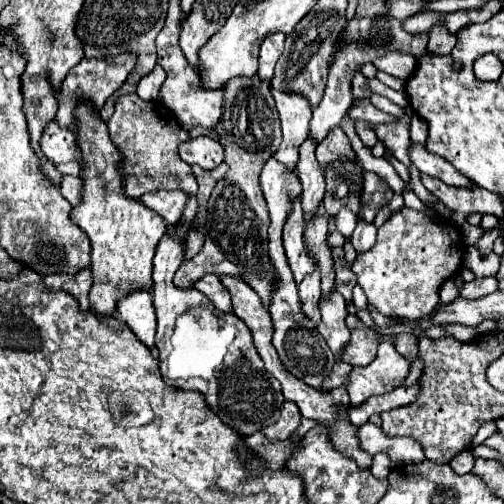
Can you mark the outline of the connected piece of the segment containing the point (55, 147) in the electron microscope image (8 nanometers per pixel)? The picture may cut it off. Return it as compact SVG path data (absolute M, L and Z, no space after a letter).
M55 120L45 126L39 146L41 146L41 152L55 164L71 162L77 156L75 134L67 128L61 128Z

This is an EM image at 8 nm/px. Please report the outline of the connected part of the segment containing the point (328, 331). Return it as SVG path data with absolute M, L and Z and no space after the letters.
M333 290L329 298L321 300L321 324L317 330L327 340L337 362L341 362L339 354L343 354L343 346L347 346L351 338L351 332L345 326L345 316L347 316L347 304L337 290Z

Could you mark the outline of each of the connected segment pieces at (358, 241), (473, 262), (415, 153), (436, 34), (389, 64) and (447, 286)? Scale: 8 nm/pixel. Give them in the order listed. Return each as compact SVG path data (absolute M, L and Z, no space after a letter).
M359 220L353 232L351 244L357 252L365 252L365 250L371 250L371 246L375 244L375 236L377 236L377 228L373 224L365 224Z
M469 246L467 254L463 258L463 266L469 268L477 278L495 276L499 270L499 256L495 252L481 254L475 246Z
M411 142L409 158L419 168L419 172L429 174L433 178L439 178L449 186L473 186L473 182L469 178L465 178L461 172L457 172L453 168L453 164L449 164L447 160L443 160L437 154L429 154L425 150L425 146L421 146L421 144Z
M439 24L439 26L433 26L433 32L429 34L427 50L435 52L435 54L451 54L455 42L457 42L457 38L447 30L447 26Z
M389 52L387 56L381 56L381 58L375 58L373 60L375 68L377 70L383 70L395 78L401 78L401 80L407 80L413 70L415 70L415 58L411 54L405 54L405 52Z
M447 280L447 282L441 286L441 290L439 290L441 304L449 304L449 302L453 302L457 296L459 296L459 294L457 294L457 286L455 286L453 280Z

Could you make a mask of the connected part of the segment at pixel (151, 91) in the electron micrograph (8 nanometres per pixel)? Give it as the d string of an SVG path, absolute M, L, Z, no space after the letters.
M155 66L151 74L147 74L145 78L141 78L141 82L138 82L137 95L145 100L155 100L163 80L165 80L165 70L161 66Z

